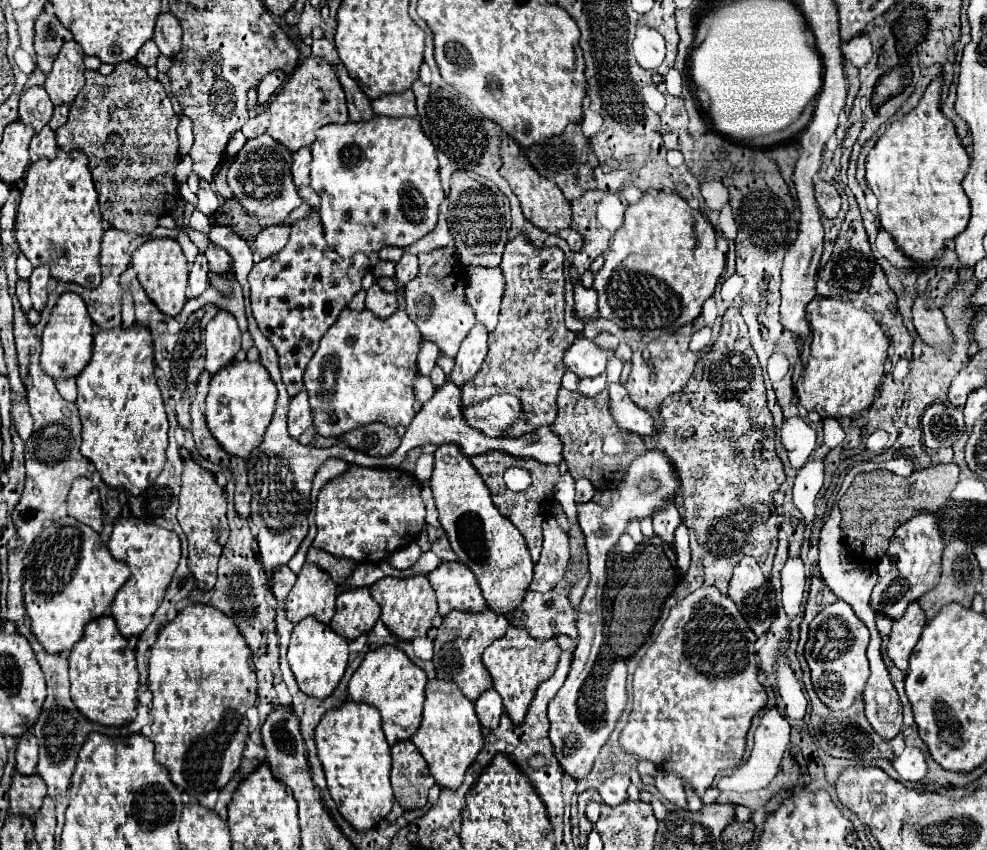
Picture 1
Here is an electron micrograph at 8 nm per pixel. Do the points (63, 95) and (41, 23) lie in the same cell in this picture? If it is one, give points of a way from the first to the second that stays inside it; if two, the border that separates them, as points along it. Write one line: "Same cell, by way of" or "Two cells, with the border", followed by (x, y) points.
Two cells, with the border (47, 75), (52, 71), (54, 60), (56, 59), (56, 56), (60, 53), (62, 46), (66, 42), (69, 42), (73, 39)

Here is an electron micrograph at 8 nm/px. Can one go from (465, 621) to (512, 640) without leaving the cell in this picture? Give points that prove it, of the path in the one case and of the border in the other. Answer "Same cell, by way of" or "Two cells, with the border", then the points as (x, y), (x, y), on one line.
Two cells, with the border (493, 687), (493, 678), (482, 662), (482, 654), (494, 640), (506, 634), (511, 619)

